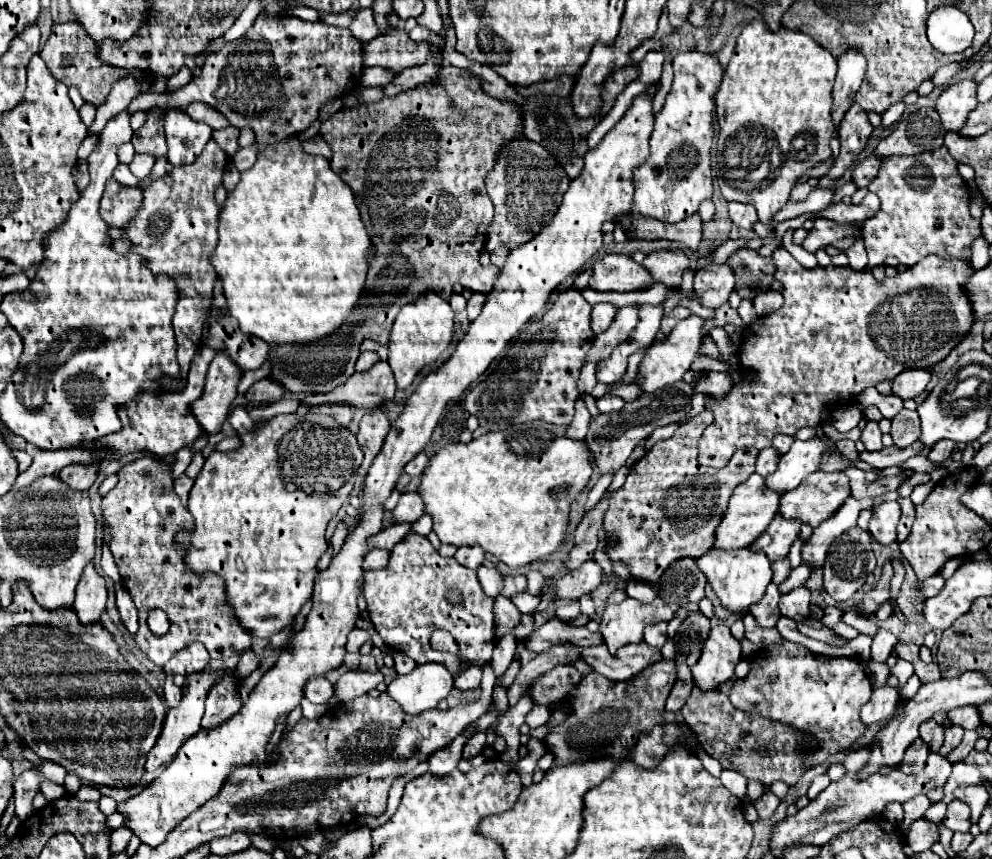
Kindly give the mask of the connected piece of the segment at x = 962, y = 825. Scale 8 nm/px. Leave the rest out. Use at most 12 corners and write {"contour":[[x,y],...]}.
{"contour":[[950,801],[942,825],[952,831],[970,831],[970,807]]}

